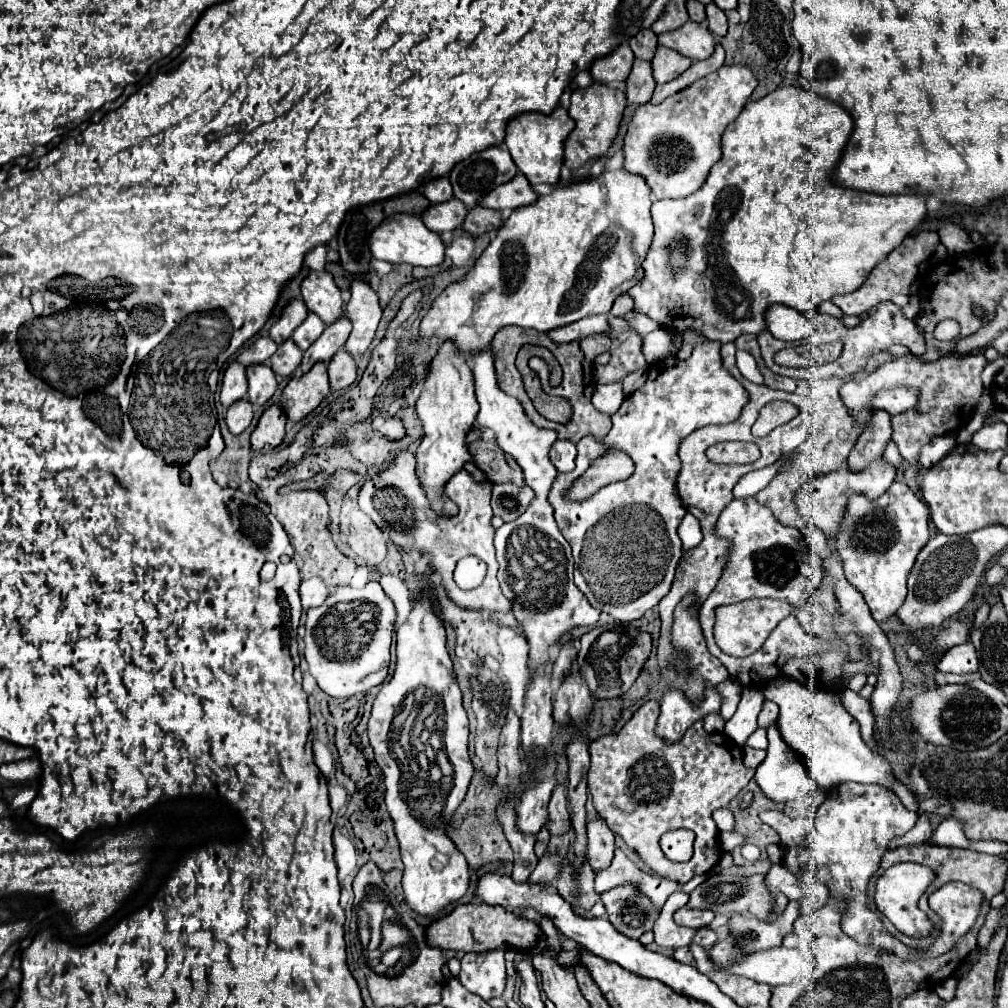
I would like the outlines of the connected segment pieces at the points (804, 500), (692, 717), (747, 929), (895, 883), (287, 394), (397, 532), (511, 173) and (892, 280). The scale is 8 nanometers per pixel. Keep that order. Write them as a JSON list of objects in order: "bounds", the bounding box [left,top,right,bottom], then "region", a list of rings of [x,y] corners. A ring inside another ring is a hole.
[{"bounds":[796,458,896,540],"region":[[[882,458],[874,460],[870,464],[870,468],[866,468],[862,474],[850,472],[848,466],[844,464],[840,470],[830,472],[826,476],[812,478],[808,484],[804,484],[796,492],[796,506],[798,506],[800,514],[810,520],[810,524],[814,524],[816,528],[820,528],[826,534],[826,538],[836,540],[838,530],[840,530],[840,524],[844,520],[844,512],[846,512],[846,506],[848,506],[848,498],[852,494],[862,494],[862,496],[874,500],[874,498],[878,498],[878,496],[884,494],[884,490],[894,482],[894,478],[896,478],[896,470],[892,466],[888,466],[888,464],[884,464]]]},{"bounds":[656,690,722,744],"region":[[[710,690],[710,694],[706,694],[706,702],[702,702],[702,706],[690,706],[682,694],[664,694],[656,724],[658,738],[662,738],[666,744],[678,742],[696,720],[708,716],[710,712],[718,712],[720,702],[722,698],[716,690]]]},{"bounds":[728,901,798,956],"region":[[[789,901],[782,916],[778,916],[774,922],[762,922],[758,918],[732,914],[728,920],[728,932],[734,938],[734,946],[738,946],[738,952],[746,956],[780,946],[782,938],[792,932],[796,918],[798,918],[798,904],[796,901]]]},{"bounds":[876,862,934,938],"region":[[[904,862],[904,864],[894,864],[894,868],[888,868],[876,884],[876,906],[878,910],[906,936],[912,938],[926,938],[932,932],[932,922],[930,918],[918,908],[920,896],[926,892],[926,888],[934,882],[932,870],[927,866],[920,866],[914,862]]]},{"bounds":[278,364,330,422],"region":[[[318,364],[314,366],[314,370],[310,370],[310,374],[302,374],[300,380],[290,380],[278,404],[288,420],[300,422],[320,406],[320,402],[328,392],[330,384],[328,384],[326,366]]]},{"bounds":[358,450,510,612],"region":[[[408,450],[400,452],[382,474],[378,474],[372,480],[362,484],[362,490],[358,494],[358,506],[362,506],[362,510],[374,520],[374,524],[378,524],[378,528],[388,532],[388,536],[392,538],[392,542],[396,546],[430,554],[432,568],[438,574],[442,574],[444,586],[446,586],[450,598],[458,606],[472,608],[472,610],[484,608],[490,612],[496,612],[496,610],[510,612],[510,600],[506,600],[506,596],[500,592],[500,586],[496,580],[498,562],[496,562],[496,552],[494,552],[494,544],[492,544],[496,530],[490,526],[490,520],[492,520],[492,510],[490,510],[492,484],[476,482],[470,476],[470,472],[466,472],[466,470],[458,472],[458,476],[454,476],[446,484],[448,498],[458,504],[458,516],[438,518],[430,510],[430,504],[426,502],[426,494],[422,494],[422,486],[418,486],[414,466],[416,466],[416,458]],[[464,556],[478,556],[488,566],[484,582],[474,590],[460,590],[452,578],[456,562]]]},{"bounds":[448,146,516,208],"region":[[[492,146],[488,150],[472,154],[472,158],[454,166],[448,174],[454,188],[454,198],[462,200],[468,208],[478,202],[496,186],[516,176],[516,164],[504,146]]]},{"bounds":[832,232,940,314],"region":[[[920,232],[916,236],[908,236],[898,248],[894,248],[886,260],[882,260],[866,278],[866,282],[852,294],[844,294],[844,296],[834,296],[832,302],[846,314],[860,314],[860,312],[870,312],[874,310],[874,306],[878,306],[880,302],[890,300],[894,294],[910,294],[910,284],[916,280],[918,274],[918,266],[922,262],[926,262],[936,246],[940,244],[938,234],[936,232]]]}]

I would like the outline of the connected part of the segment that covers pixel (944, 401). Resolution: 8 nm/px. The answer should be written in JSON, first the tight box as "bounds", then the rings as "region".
{"bounds":[840,352,986,464],"region":[[[982,352],[978,354],[950,354],[934,362],[922,362],[918,356],[902,356],[894,362],[888,362],[868,374],[866,378],[852,380],[842,386],[840,396],[844,400],[844,406],[848,412],[856,418],[860,432],[864,432],[870,424],[870,418],[874,414],[874,408],[870,406],[870,400],[874,394],[890,388],[914,388],[918,392],[918,402],[906,410],[905,413],[891,417],[892,438],[897,445],[902,458],[908,464],[918,464],[918,456],[924,444],[928,444],[936,436],[946,436],[952,432],[958,432],[966,422],[972,418],[974,408],[984,392],[980,374],[986,366],[986,358]]]}

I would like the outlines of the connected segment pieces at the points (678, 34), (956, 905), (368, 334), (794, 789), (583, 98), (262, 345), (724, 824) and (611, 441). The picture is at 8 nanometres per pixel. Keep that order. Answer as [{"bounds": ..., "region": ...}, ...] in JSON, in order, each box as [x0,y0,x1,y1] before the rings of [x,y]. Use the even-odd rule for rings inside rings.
[{"bounds":[658,22,716,62],"region":[[[688,22],[682,30],[674,30],[674,34],[658,36],[658,42],[682,56],[692,58],[694,62],[710,58],[716,48],[716,36],[710,34],[706,24],[698,26],[696,22]]]},{"bounds":[928,882,984,956],"region":[[[950,882],[942,886],[938,892],[928,896],[930,908],[942,918],[942,932],[934,940],[930,954],[938,956],[950,950],[976,922],[984,896],[980,890],[962,884]]]},{"bounds":[344,280,382,360],"region":[[[354,280],[350,292],[352,292],[352,298],[346,304],[346,316],[354,328],[344,350],[354,360],[360,360],[376,336],[376,328],[382,318],[382,308],[370,284],[362,280]]]},{"bounds":[756,726,816,802],"region":[[[776,726],[768,730],[768,750],[764,762],[756,768],[756,784],[772,802],[790,802],[806,796],[816,788],[814,778],[806,774],[800,758],[786,746]]]},{"bounds":[564,84,626,170],"region":[[[592,84],[590,88],[578,88],[576,92],[572,92],[572,100],[570,100],[570,110],[568,114],[574,118],[576,128],[572,130],[572,134],[566,140],[566,150],[564,150],[564,164],[570,170],[578,170],[584,164],[588,164],[590,160],[602,158],[608,154],[608,148],[612,146],[612,140],[618,134],[618,126],[622,120],[622,112],[626,106],[626,98],[622,90],[614,90],[606,84]]]},{"bounds":[238,336,276,366],"region":[[[258,336],[254,340],[254,344],[248,344],[240,354],[238,354],[238,362],[242,366],[254,366],[254,364],[266,364],[272,354],[276,352],[276,344],[268,338],[268,336]]]},{"bounds":[714,808,734,832],"region":[[[720,808],[714,812],[714,822],[718,824],[718,828],[722,832],[728,832],[728,830],[734,830],[734,816],[728,808]]]},{"bounds":[550,342,750,622],"region":[[[702,342],[694,346],[694,352],[688,360],[666,358],[652,366],[648,366],[648,380],[634,394],[626,396],[622,406],[612,414],[612,430],[604,440],[596,440],[594,436],[582,438],[578,442],[576,468],[570,474],[558,474],[554,482],[554,490],[550,490],[550,504],[554,506],[554,518],[558,522],[560,532],[572,546],[572,554],[576,560],[574,580],[582,594],[592,602],[594,608],[614,616],[620,622],[632,622],[642,618],[648,610],[652,610],[662,596],[668,594],[670,584],[674,580],[676,562],[682,556],[682,540],[678,536],[678,524],[682,522],[686,510],[676,494],[676,482],[680,472],[678,446],[680,442],[692,434],[694,430],[708,424],[730,424],[740,416],[742,408],[750,402],[744,386],[722,366],[720,358],[720,342]],[[607,450],[626,452],[634,460],[634,474],[626,482],[612,482],[594,492],[584,500],[570,500],[566,494],[572,484],[586,472],[589,464]]]}]

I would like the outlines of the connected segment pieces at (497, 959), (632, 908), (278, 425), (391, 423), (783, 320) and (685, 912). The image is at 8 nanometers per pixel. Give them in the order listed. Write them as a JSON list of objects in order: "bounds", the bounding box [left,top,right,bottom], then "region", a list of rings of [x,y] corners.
[{"bounds":[458,950,506,1002],"region":[[[504,950],[464,954],[458,980],[466,990],[478,994],[486,1002],[500,996],[506,988]]]},{"bounds":[602,886,658,940],"region":[[[632,886],[608,890],[602,894],[602,904],[610,924],[634,940],[652,930],[654,920],[658,918],[658,914],[654,914],[654,906],[650,906],[650,902],[646,902],[646,898],[642,898],[642,894],[638,894]]]},{"bounds":[250,404,286,452],"region":[[[278,404],[270,406],[262,414],[256,430],[250,436],[252,452],[260,452],[264,446],[270,448],[280,446],[284,440],[284,426],[286,426],[286,418],[282,418],[282,410],[278,410]]]},{"bounds":[384,416,406,438],"region":[[[390,416],[386,422],[384,422],[384,438],[404,438],[406,436],[406,426],[404,422],[398,418],[398,416]]]},{"bounds":[766,306,812,340],"region":[[[772,306],[766,312],[766,324],[774,338],[780,340],[804,340],[812,332],[812,322],[794,308]]]},{"bounds":[674,908,714,928],"region":[[[680,908],[674,912],[674,922],[686,928],[702,928],[708,926],[712,920],[714,920],[714,912],[708,909]]]}]

